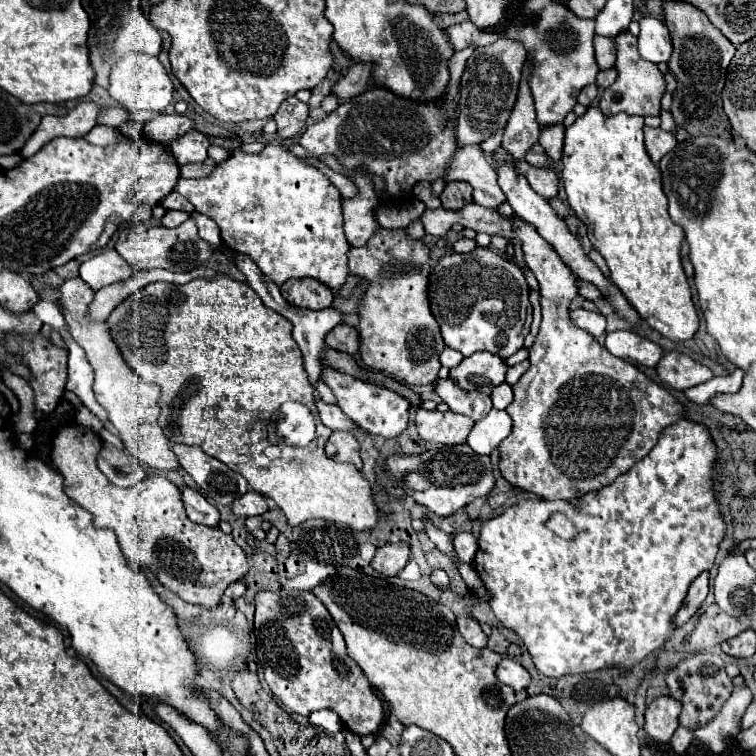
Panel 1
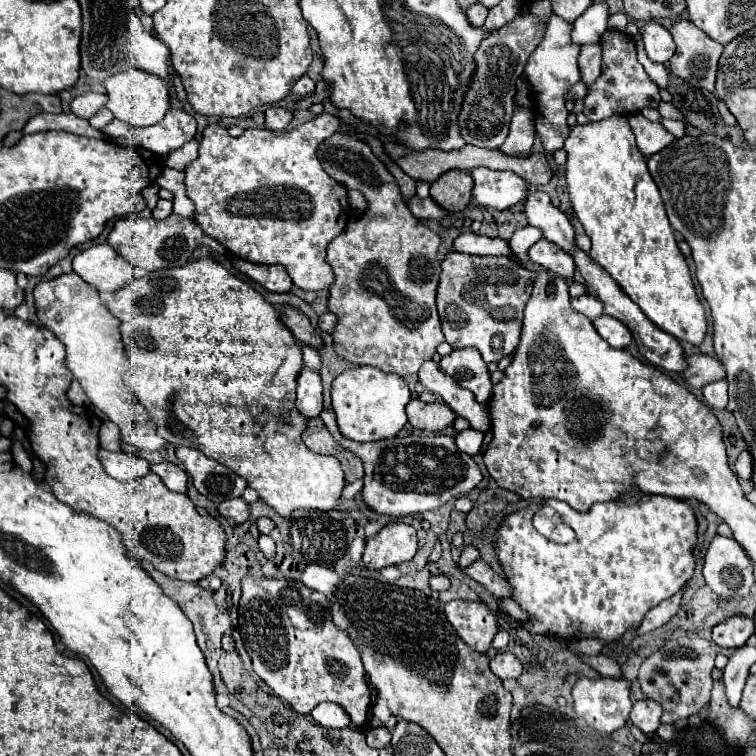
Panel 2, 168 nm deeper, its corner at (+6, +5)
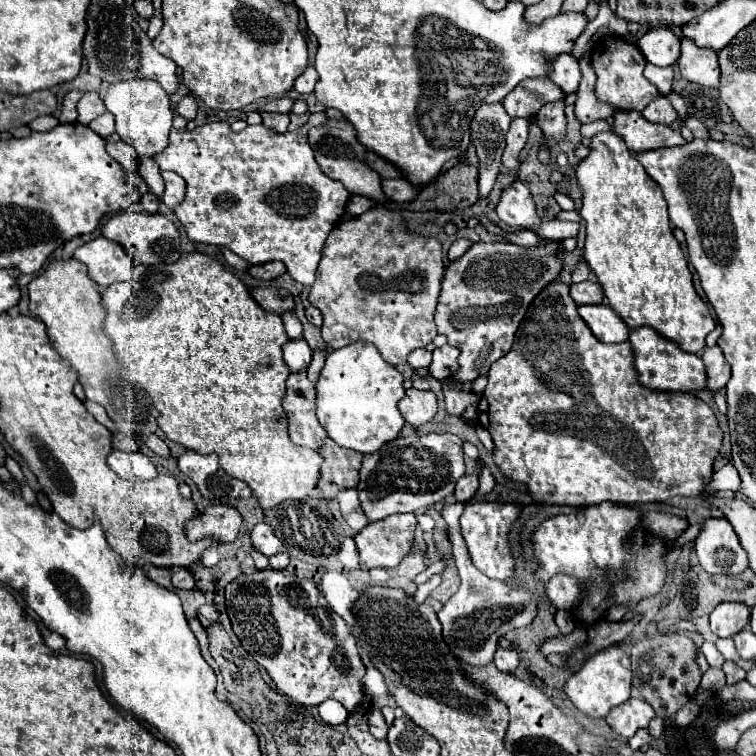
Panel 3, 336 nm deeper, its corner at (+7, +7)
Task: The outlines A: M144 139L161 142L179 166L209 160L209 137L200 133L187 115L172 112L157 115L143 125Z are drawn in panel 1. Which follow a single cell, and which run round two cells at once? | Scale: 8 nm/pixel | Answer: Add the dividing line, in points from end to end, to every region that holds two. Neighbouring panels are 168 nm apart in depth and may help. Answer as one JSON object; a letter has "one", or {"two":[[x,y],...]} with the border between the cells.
{"A":{"two":[[194,128],[192,127],[180,136],[162,143]]}}

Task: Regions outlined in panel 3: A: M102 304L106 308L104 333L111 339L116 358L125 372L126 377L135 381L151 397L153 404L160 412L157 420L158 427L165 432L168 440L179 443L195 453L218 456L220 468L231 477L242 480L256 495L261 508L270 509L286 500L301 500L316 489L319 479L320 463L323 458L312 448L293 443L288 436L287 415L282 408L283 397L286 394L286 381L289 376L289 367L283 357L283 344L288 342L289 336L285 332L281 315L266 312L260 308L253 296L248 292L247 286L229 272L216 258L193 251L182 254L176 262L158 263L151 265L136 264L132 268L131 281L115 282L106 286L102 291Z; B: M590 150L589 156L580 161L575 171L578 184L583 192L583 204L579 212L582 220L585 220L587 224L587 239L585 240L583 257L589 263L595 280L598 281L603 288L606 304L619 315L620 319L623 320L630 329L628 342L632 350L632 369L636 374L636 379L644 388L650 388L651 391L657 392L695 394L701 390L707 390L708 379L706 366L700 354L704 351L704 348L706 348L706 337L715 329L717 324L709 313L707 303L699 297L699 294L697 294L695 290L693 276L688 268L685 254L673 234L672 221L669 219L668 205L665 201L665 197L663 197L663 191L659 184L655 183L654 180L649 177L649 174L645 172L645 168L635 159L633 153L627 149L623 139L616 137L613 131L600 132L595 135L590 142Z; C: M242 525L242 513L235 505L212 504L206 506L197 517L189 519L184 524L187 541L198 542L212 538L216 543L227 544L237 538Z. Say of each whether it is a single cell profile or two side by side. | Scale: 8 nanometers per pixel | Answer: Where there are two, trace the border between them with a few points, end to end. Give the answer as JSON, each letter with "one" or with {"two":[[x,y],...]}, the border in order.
{"A":"one","B":{"two":[[630,331],[636,327],[648,326],[673,342],[681,350],[699,354]]},"C":"one"}

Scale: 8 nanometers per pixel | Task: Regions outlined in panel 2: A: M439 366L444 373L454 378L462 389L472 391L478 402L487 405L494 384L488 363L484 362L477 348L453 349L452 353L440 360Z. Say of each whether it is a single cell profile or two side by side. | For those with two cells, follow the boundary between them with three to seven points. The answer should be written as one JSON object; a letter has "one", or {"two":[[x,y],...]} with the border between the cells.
{"A":"one"}

